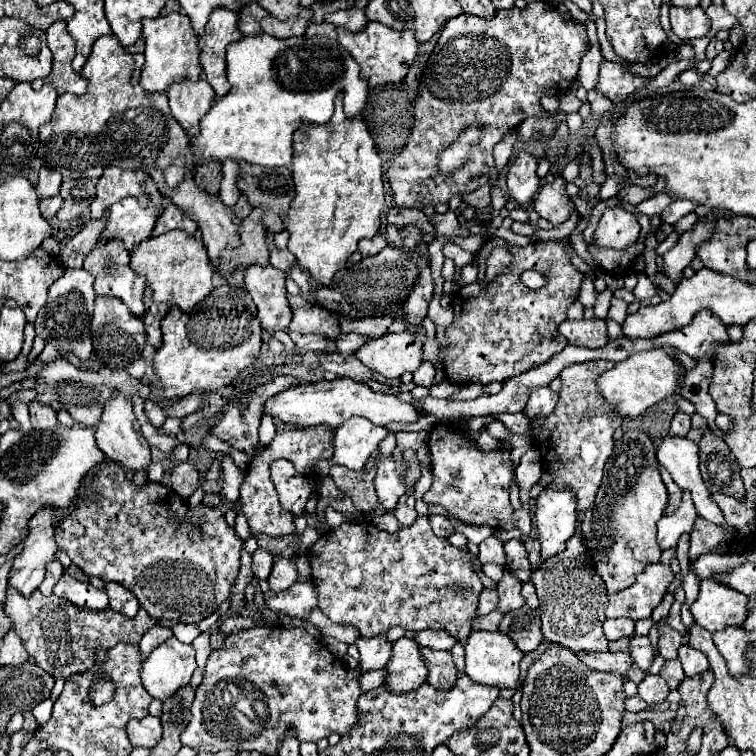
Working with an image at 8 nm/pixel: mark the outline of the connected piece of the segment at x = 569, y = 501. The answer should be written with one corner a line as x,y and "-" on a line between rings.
544,488
536,498
536,524
542,544
540,554
544,558
560,554
578,526
574,492

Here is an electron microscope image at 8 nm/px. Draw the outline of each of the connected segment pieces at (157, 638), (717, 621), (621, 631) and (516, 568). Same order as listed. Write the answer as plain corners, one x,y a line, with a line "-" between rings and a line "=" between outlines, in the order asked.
152,626
138,642
138,650
140,650
140,660
146,660
146,656
152,652
152,648
156,648
158,644
162,644
164,640
168,640
172,636
170,628
164,626
=
706,578
700,582
698,600
690,606
690,612
702,628
714,634
730,624
740,626
746,620
746,608
748,596
724,588
724,584
714,578
=
616,618
616,620
606,620
604,622
604,636
614,642
618,638
624,636
632,636
634,634
634,620
628,618
=
508,540
504,544
504,552
506,552
506,568
520,580
520,582
528,582
530,574
532,574
532,566
528,560
528,552
524,548
522,540

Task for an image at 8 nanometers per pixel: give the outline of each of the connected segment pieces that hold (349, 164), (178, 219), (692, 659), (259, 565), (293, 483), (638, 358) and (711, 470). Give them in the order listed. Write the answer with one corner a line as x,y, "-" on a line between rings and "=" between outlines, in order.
344,94
334,100
334,116
323,125
304,124
304,132
294,134
292,176
296,196
284,226
290,232
288,250
296,256
318,284
330,286
332,276
344,268
346,260
362,238
374,238
380,228
384,208
382,160
362,118
348,118
342,110
=
168,204
164,208
164,212
158,216
156,226
152,230
152,236
160,236
160,234
170,232
170,230
184,230
192,236
196,232
196,228
198,228
198,224
182,208
178,208
176,204
=
680,646
678,648
678,658
682,662
682,668
686,672
686,676
698,676
700,672
708,670
708,660
700,650
694,650
690,646
=
258,548
254,554
252,554
252,572
258,580
266,580
270,576
270,570
272,570
272,564
274,564
274,556
262,548
=
284,458
274,460
270,464
270,472
280,496
280,504
294,516
298,516
304,510
308,496
312,494
312,484
308,476
298,474
296,468
=
658,348
648,352
636,352
626,360
618,362
614,368
606,370
598,380
598,390
618,414
634,418
640,416
646,408
654,406
656,402
674,396
680,388
680,376
682,376
680,364
670,356
668,350
=
706,430
698,442
700,446
700,472
710,492
726,492
736,500
744,500
746,490
738,474
736,458
726,442
712,430

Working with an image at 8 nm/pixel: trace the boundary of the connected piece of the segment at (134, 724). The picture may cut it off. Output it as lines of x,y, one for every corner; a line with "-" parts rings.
146,716
142,720
132,720
128,724
128,736
134,746
154,748
162,740
162,722
156,716

